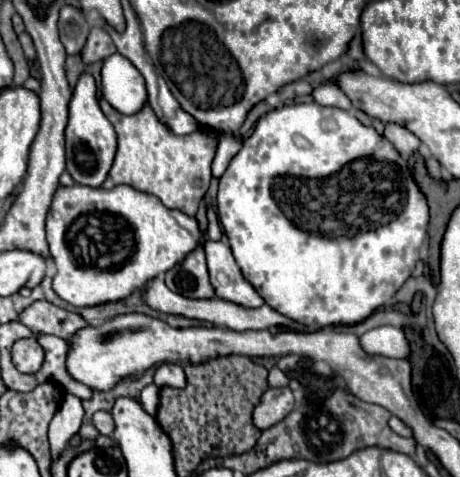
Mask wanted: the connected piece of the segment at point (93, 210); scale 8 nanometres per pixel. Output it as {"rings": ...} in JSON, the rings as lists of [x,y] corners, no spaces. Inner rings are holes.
{"rings":[[[120,184],[112,190],[106,188],[90,188],[90,186],[70,186],[70,188],[58,188],[50,206],[50,212],[46,216],[46,240],[50,248],[50,258],[54,262],[54,276],[52,276],[52,288],[54,292],[74,308],[84,306],[98,306],[106,302],[118,302],[126,300],[136,290],[142,290],[152,278],[168,272],[176,262],[182,262],[188,252],[192,252],[202,234],[198,228],[196,218],[186,216],[180,210],[168,210],[156,196],[144,194],[134,190],[132,186]],[[76,252],[80,254],[96,254],[96,256],[110,256],[110,266],[82,266],[78,264]]]}

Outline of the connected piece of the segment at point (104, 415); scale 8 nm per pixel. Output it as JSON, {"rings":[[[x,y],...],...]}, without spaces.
{"rings":[[[100,410],[100,412],[94,414],[92,422],[94,422],[94,426],[98,428],[100,434],[104,434],[104,436],[110,436],[112,434],[112,414]]]}

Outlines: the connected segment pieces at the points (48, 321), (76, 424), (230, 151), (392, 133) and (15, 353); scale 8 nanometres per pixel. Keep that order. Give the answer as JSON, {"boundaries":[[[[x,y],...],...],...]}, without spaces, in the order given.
{"boundaries":[[[[34,302],[20,314],[20,322],[32,328],[34,332],[42,334],[54,334],[62,338],[70,338],[76,330],[84,328],[86,322],[68,310],[62,310],[50,302]]],[[[66,394],[60,410],[56,412],[56,416],[50,422],[48,438],[50,438],[52,458],[56,458],[64,450],[66,442],[80,430],[82,420],[84,420],[84,408],[82,408],[80,398]]],[[[222,136],[220,138],[220,144],[218,144],[218,152],[216,152],[216,158],[212,162],[212,176],[220,178],[224,174],[224,170],[228,168],[230,160],[238,154],[240,150],[240,142],[234,138],[234,136]]],[[[386,124],[384,128],[384,136],[396,146],[396,150],[402,154],[402,156],[410,156],[418,150],[420,146],[420,140],[406,128],[398,126],[398,124]]],[[[34,338],[18,340],[12,346],[12,362],[20,372],[38,372],[44,362],[44,350]]]]}

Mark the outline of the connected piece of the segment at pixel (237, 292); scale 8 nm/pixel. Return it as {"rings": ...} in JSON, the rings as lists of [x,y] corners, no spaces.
{"rings":[[[206,240],[204,250],[210,282],[216,296],[248,308],[260,308],[264,304],[252,284],[244,280],[228,244]]]}

